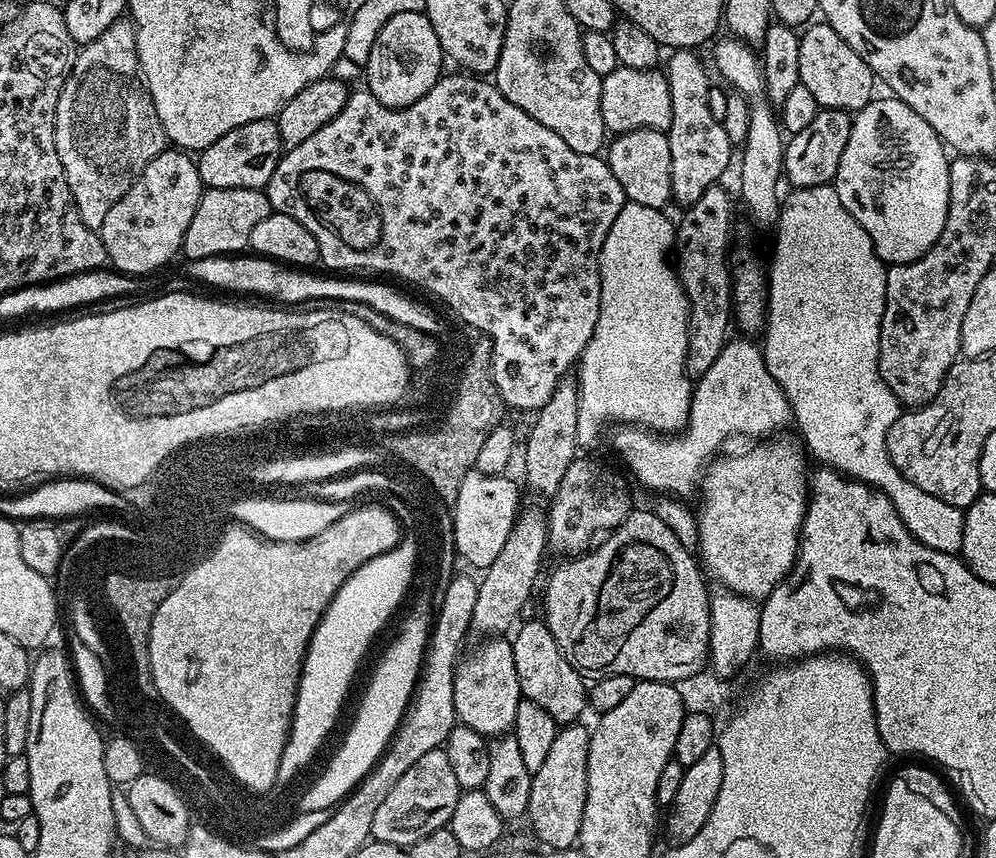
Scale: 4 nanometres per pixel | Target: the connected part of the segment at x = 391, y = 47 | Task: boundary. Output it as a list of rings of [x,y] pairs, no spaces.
[[[403,12],[394,14],[370,50],[370,58],[362,65],[366,90],[382,102],[387,108],[405,108],[422,94],[426,94],[436,85],[442,75],[440,67],[446,64],[442,46],[438,42],[438,34],[434,34],[434,26],[430,26],[430,18],[424,12]]]

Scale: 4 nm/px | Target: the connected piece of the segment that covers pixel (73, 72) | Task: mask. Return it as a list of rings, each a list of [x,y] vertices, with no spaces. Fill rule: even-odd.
[[[121,18],[113,22],[110,30],[106,30],[103,34],[98,34],[98,38],[94,38],[94,42],[83,45],[77,51],[74,66],[68,72],[68,77],[64,79],[64,85],[56,103],[56,153],[62,162],[62,170],[66,174],[66,182],[70,186],[70,194],[74,194],[74,202],[78,206],[78,214],[82,218],[82,222],[86,222],[86,226],[90,226],[91,228],[100,229],[110,208],[130,190],[131,184],[142,174],[147,164],[156,155],[164,151],[165,148],[166,137],[164,135],[164,127],[154,110],[152,99],[148,97],[142,83],[140,63],[136,57],[136,27],[132,24],[131,19]]]

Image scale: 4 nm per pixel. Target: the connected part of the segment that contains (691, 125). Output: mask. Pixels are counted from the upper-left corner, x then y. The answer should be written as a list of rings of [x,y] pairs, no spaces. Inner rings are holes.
[[[677,48],[671,53],[666,67],[670,86],[670,110],[672,121],[668,127],[670,142],[670,182],[672,199],[680,206],[698,202],[706,190],[721,183],[720,175],[732,164],[734,146],[726,138],[721,120],[710,114],[710,90],[713,81],[708,81],[708,72],[700,65],[699,51]]]

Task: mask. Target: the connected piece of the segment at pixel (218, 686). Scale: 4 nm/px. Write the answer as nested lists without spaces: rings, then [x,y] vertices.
[[[365,506],[361,512],[356,512],[356,516],[348,516],[348,520],[340,520],[336,528],[328,528],[328,532],[320,536],[320,540],[314,540],[312,544],[303,543],[296,549],[277,545],[259,545],[252,540],[251,536],[239,536],[239,534],[228,536],[218,549],[218,558],[206,564],[203,570],[197,570],[186,588],[175,590],[167,609],[162,610],[157,617],[156,629],[152,631],[150,640],[155,648],[151,665],[156,668],[159,690],[164,692],[167,700],[172,700],[175,708],[180,708],[182,715],[188,716],[188,723],[202,733],[204,740],[211,742],[213,747],[228,759],[228,765],[236,771],[236,777],[246,781],[246,784],[252,787],[253,793],[267,793],[269,791],[267,788],[271,789],[276,783],[275,774],[278,769],[276,759],[282,755],[282,742],[284,742],[286,725],[290,721],[290,709],[296,705],[297,679],[298,674],[304,670],[304,655],[308,652],[308,645],[313,643],[308,637],[308,632],[316,632],[312,629],[312,624],[316,624],[316,616],[320,616],[320,608],[328,604],[328,596],[332,596],[332,592],[335,592],[336,584],[340,584],[340,580],[344,580],[344,576],[348,576],[348,572],[352,572],[352,568],[360,564],[360,560],[368,560],[368,556],[376,556],[377,552],[381,552],[382,546],[391,543],[396,536],[396,531],[401,527],[399,520],[388,520],[384,512],[370,510]]]

